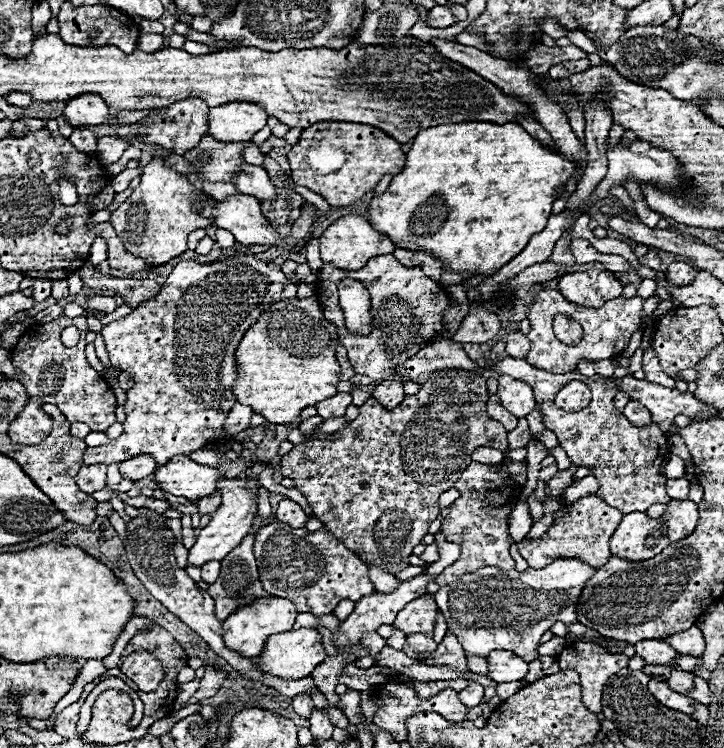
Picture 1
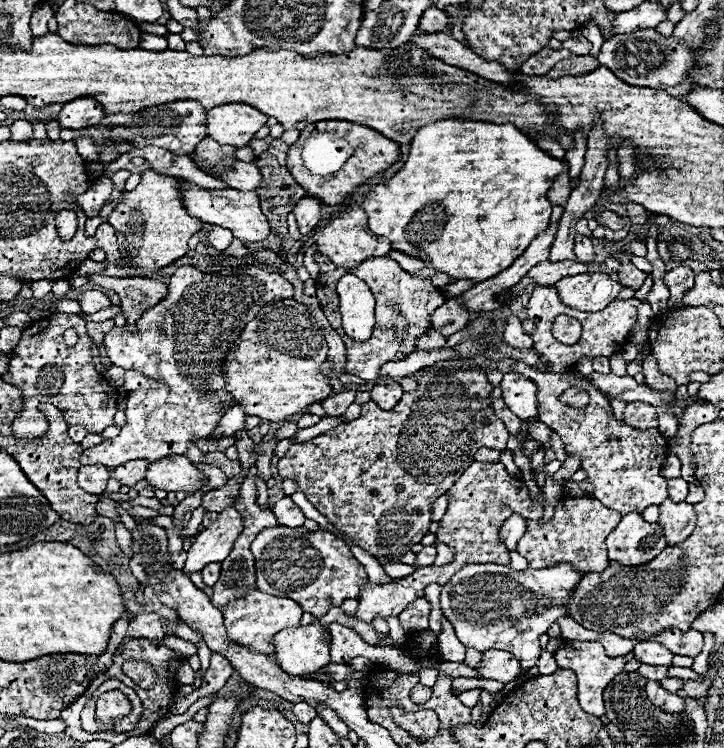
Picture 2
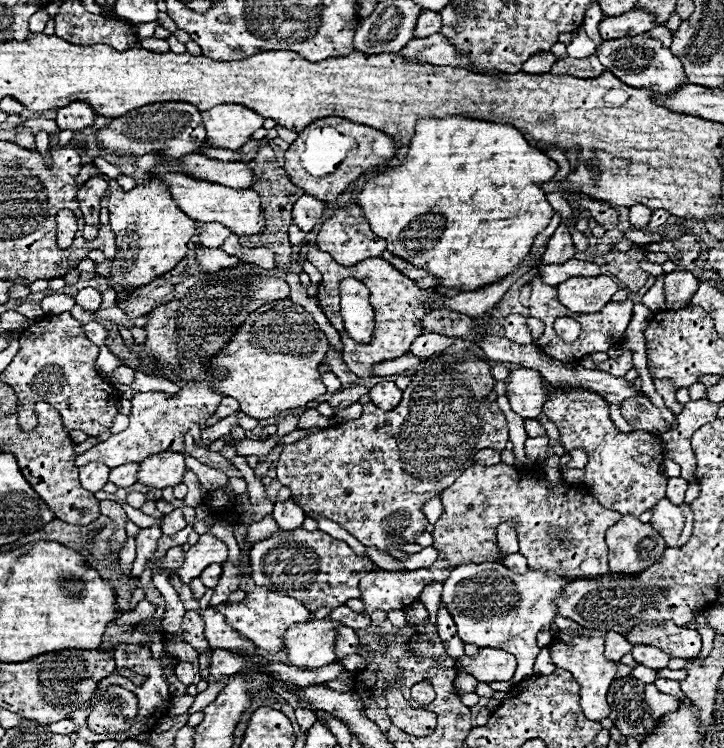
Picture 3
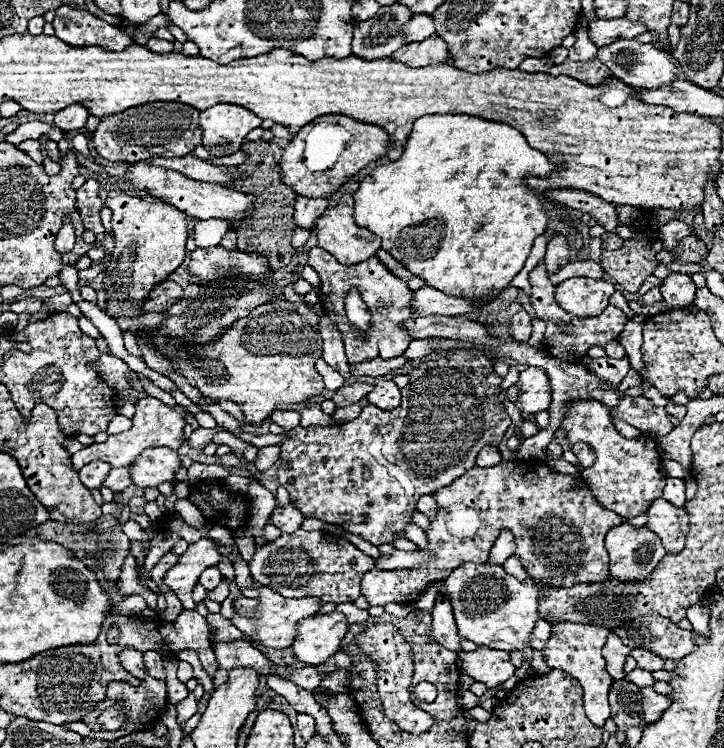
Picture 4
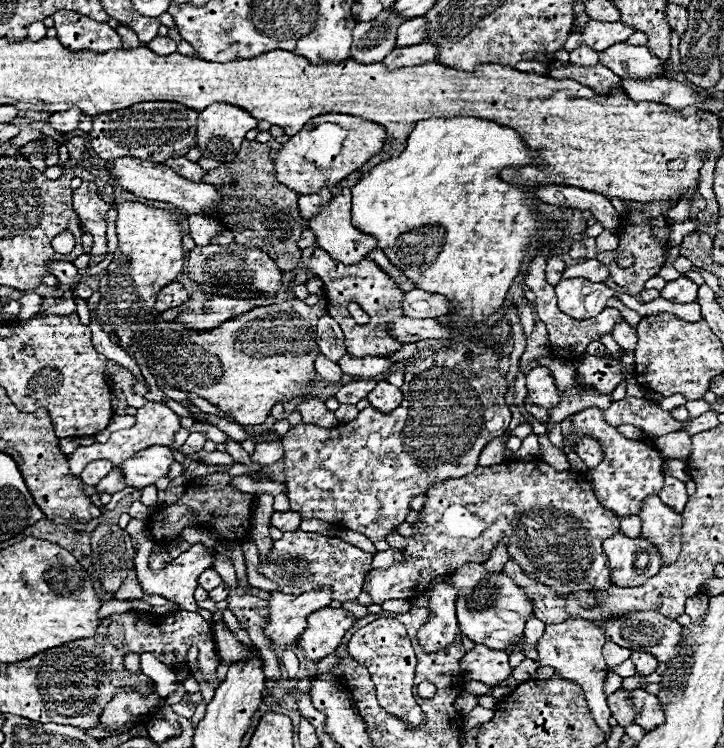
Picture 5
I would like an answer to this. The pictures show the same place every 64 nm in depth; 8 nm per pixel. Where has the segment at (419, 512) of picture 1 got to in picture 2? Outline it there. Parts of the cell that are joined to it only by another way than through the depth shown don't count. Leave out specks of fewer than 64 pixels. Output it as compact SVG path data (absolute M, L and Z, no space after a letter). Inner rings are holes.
M430 366L418 374L418 388L406 392L394 410L380 410L376 402L362 404L360 418L344 422L338 428L320 434L308 442L292 444L278 462L278 476L294 480L328 522L346 534L354 544L374 558L400 562L412 544L420 544L432 522L432 502L446 494L460 474L472 464L472 456L490 444L494 450L506 450L508 430L494 416L488 396L492 386L482 368L444 368Z

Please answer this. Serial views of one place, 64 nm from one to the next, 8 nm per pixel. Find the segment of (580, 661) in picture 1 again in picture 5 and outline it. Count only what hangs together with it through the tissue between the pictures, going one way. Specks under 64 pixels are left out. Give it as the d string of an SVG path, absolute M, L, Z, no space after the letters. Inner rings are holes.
M568 618L560 624L546 626L546 632L540 638L540 644L536 646L536 650L538 650L538 664L540 666L550 666L558 674L562 674L564 678L582 686L596 726L600 730L608 732L610 730L610 726L608 726L610 708L608 708L606 696L604 696L604 682L608 676L608 668L606 668L606 662L600 652L604 644L606 644L606 638L604 638L602 628L598 628L592 622L582 620L582 618Z

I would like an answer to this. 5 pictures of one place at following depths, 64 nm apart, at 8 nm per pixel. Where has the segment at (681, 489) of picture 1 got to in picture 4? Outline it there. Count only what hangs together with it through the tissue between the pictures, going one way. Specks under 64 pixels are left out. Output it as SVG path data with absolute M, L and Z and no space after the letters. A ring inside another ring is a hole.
M668 478L662 498L668 500L668 502L672 502L674 506L684 506L684 502L686 502L684 490L686 490L686 486L684 486L682 478Z

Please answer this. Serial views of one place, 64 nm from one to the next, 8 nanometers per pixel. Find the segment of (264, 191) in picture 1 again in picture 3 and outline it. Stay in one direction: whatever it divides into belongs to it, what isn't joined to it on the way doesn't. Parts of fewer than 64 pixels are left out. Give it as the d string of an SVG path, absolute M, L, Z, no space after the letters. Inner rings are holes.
M188 154L182 158L184 168L188 174L216 182L228 188L250 188L254 184L254 172L248 168L248 162L220 162L220 160L210 160L202 154Z

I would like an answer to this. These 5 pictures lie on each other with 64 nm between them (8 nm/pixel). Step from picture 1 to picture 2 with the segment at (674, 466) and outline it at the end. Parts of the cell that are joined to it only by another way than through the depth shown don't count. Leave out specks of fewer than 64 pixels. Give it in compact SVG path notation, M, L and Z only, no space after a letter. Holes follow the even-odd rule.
M668 456L664 466L662 466L662 476L664 478L680 478L680 460L676 456Z

